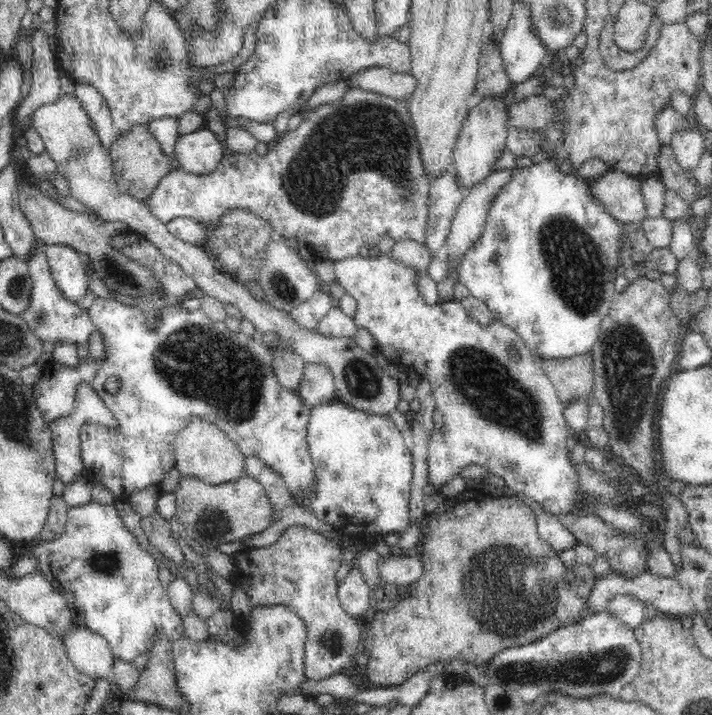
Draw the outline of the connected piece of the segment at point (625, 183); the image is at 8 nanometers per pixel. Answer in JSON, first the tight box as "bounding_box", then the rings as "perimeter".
{"bounding_box":[586,170,646,224],"perimeter":[[[610,170],[604,176],[586,182],[590,195],[622,224],[640,224],[646,218],[646,203],[640,179]]]}

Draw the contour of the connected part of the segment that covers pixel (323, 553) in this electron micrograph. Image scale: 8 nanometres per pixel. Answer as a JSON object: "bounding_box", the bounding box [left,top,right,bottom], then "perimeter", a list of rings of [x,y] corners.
{"bounding_box":[229,525,365,681],"perimeter":[[[292,525],[271,545],[245,548],[234,554],[233,559],[234,575],[229,581],[245,590],[252,607],[284,604],[304,620],[306,678],[321,681],[354,666],[362,647],[365,624],[342,610],[335,575],[344,561],[340,545],[333,538]]]}

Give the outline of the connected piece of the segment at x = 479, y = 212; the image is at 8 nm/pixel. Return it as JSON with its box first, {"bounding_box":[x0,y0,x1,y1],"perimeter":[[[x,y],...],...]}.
{"bounding_box":[445,169,510,260],"perimeter":[[[510,169],[492,171],[469,188],[451,222],[445,246],[449,260],[462,260],[468,248],[482,236],[488,211],[498,191],[509,182]]]}

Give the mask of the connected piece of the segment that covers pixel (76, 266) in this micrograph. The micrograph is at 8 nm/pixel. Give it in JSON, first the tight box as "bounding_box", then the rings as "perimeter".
{"bounding_box":[46,244,89,303],"perimeter":[[[48,244],[46,256],[58,291],[64,299],[81,303],[89,291],[89,282],[80,253],[65,244]]]}

